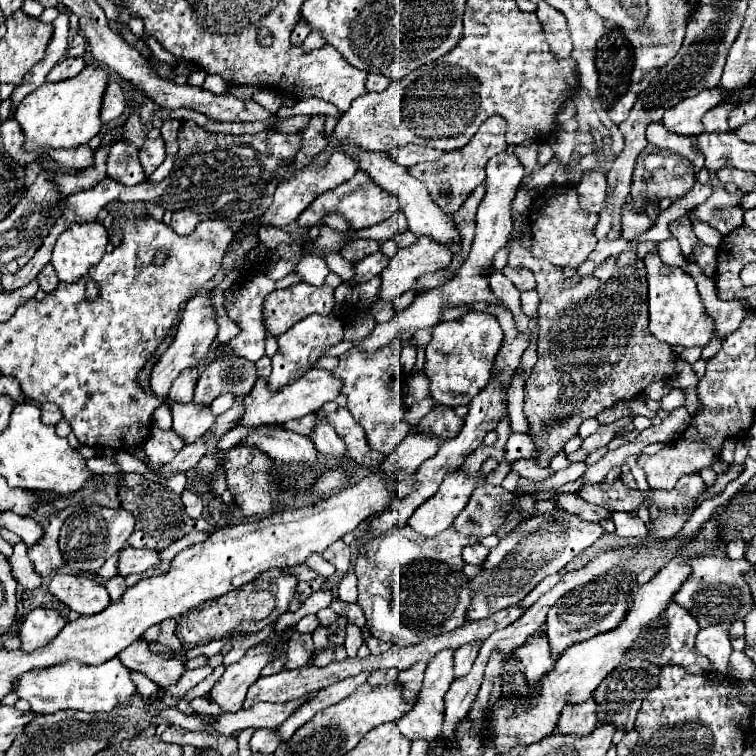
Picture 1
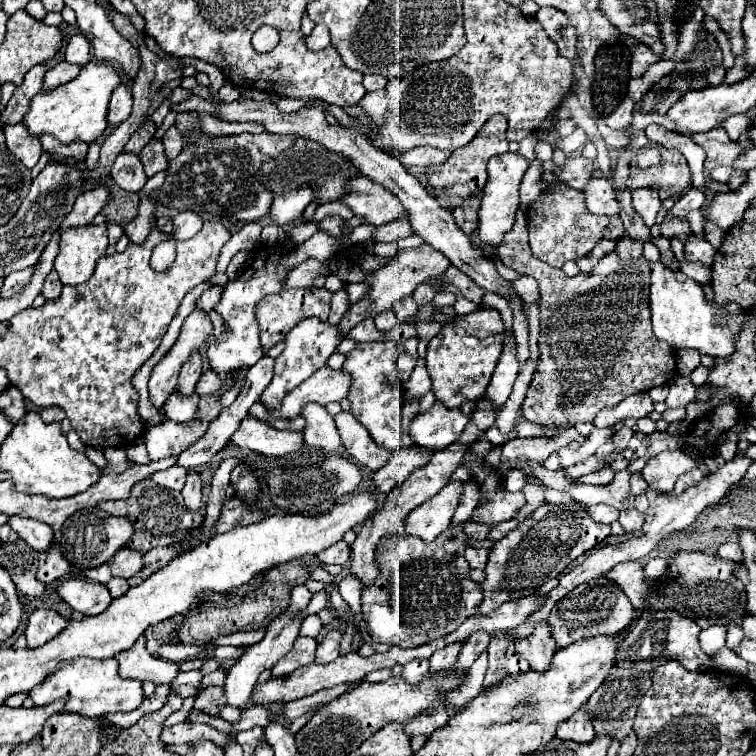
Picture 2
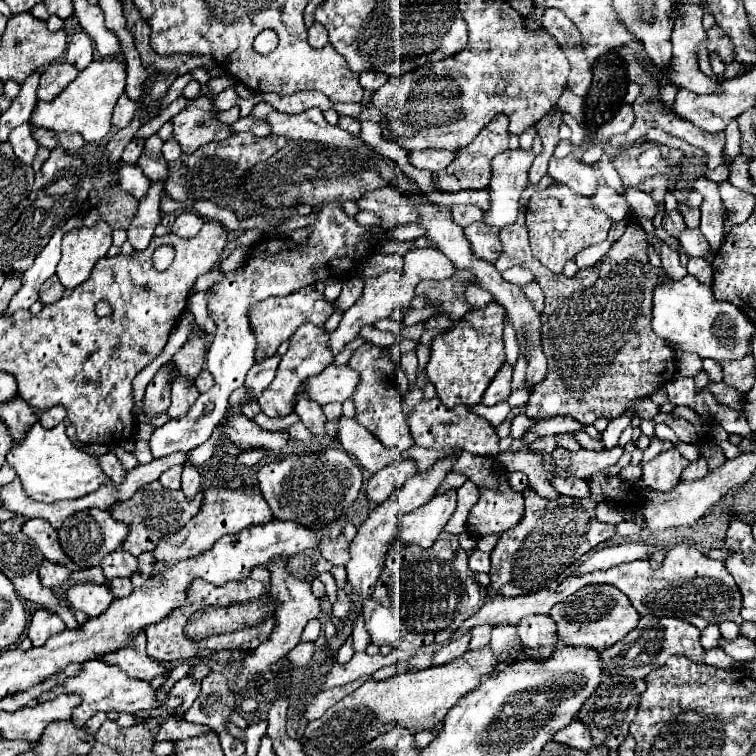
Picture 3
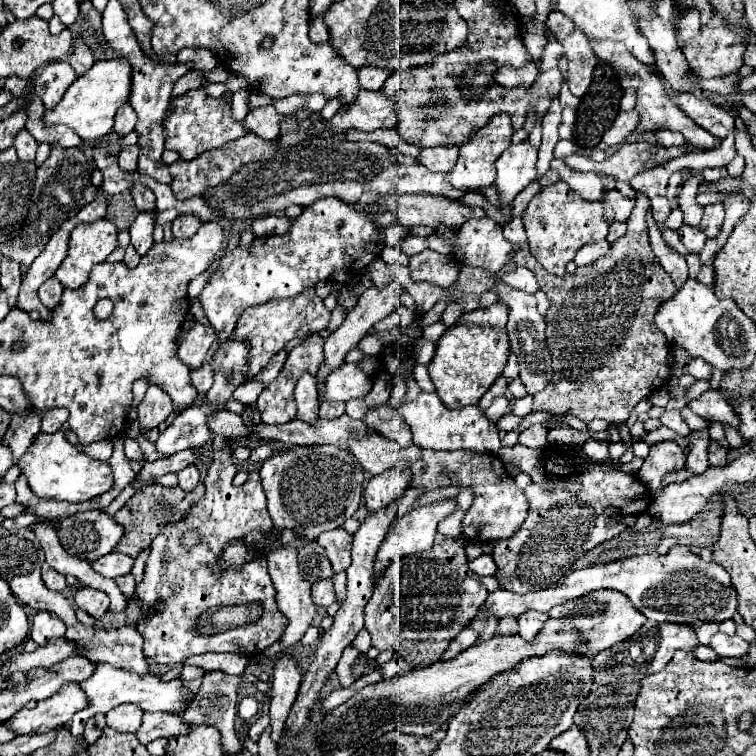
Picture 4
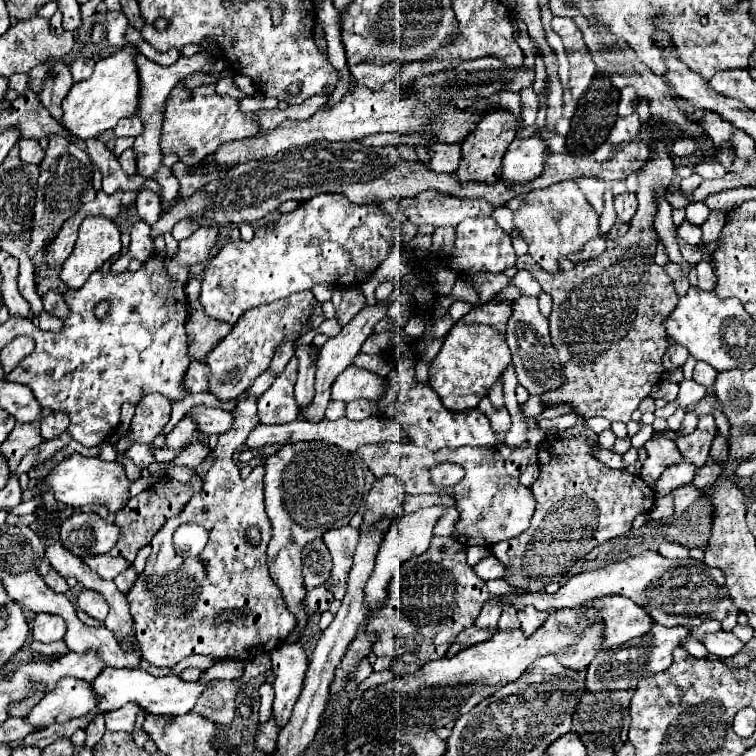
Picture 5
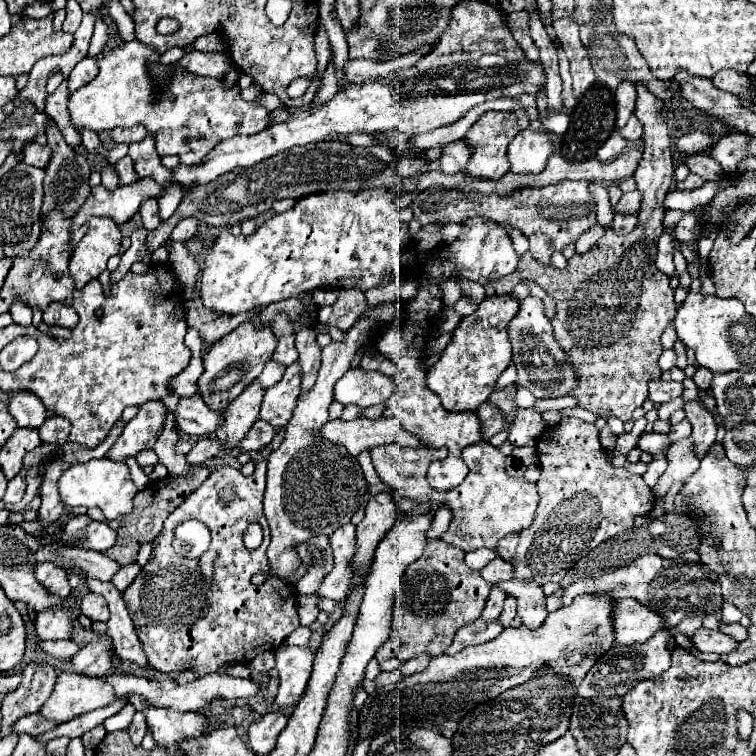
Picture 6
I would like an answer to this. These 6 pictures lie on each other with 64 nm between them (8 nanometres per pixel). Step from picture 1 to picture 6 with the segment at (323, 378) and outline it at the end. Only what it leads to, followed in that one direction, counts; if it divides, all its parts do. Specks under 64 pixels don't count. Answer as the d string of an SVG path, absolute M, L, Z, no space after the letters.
M350 368L334 390L334 400L342 404L360 404L362 408L384 402L394 390L392 378L380 372L366 372L362 368Z

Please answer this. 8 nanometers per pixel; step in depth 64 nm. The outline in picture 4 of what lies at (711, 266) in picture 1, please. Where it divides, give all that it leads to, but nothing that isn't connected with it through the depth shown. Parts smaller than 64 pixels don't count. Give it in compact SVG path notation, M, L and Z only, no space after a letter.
M686 224L678 230L678 234L680 234L680 240L686 246L686 250L692 252L692 254L700 254L702 248L704 248L704 244L706 244L706 240L708 240L706 234L700 228L686 226Z

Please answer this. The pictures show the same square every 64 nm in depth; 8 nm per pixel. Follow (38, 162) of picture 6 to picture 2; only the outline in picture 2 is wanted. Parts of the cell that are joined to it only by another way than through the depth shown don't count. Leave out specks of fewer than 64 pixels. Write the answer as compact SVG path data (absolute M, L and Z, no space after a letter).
M8 124L4 128L4 136L6 136L6 146L8 150L26 166L26 168L34 168L34 164L38 162L40 154L42 154L42 144L40 140L32 138L26 130L24 124Z

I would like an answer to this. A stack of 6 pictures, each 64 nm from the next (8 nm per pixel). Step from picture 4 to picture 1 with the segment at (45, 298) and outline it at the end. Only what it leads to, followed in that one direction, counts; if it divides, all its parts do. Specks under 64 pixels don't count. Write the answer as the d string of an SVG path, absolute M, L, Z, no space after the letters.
M46 264L46 266L40 270L40 274L36 276L36 280L38 280L38 284L40 284L40 288L42 288L44 292L52 292L52 290L56 288L56 284L58 284L54 266L52 266L52 264Z

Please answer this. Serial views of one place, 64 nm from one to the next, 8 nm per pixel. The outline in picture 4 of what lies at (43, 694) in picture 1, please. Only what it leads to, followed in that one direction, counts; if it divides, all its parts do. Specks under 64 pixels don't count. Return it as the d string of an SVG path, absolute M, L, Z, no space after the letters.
M94 664L94 672L88 680L80 682L80 688L86 692L88 696L88 708L76 712L76 716L72 718L70 724L70 732L74 736L80 736L84 732L86 720L92 718L94 714L106 714L108 710L122 706L122 704L136 704L140 706L144 712L178 712L188 704L188 696L180 690L182 680L170 680L170 682L162 682L158 680L158 676L154 674L146 674L146 676L138 676L134 672L126 672L120 668L112 668L110 664Z

